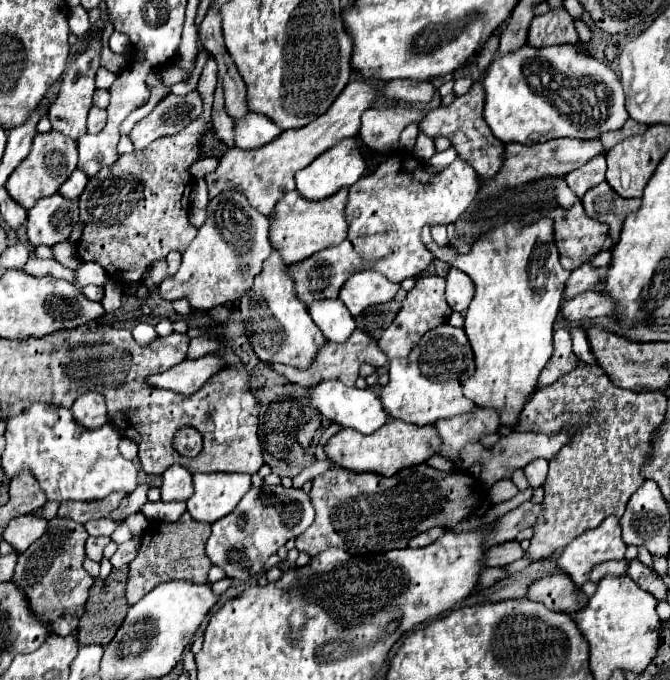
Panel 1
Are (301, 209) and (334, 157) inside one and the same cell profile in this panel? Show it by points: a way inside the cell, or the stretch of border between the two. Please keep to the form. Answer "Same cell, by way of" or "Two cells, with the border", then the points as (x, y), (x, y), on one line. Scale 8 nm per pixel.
Two cells, with the border (296, 189), (308, 201), (326, 201), (327, 198), (334, 197), (342, 189), (348, 189)

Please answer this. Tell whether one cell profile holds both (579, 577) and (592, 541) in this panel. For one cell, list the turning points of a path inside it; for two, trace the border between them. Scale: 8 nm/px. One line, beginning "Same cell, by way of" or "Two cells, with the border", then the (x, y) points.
Same cell, by way of (580, 570)

